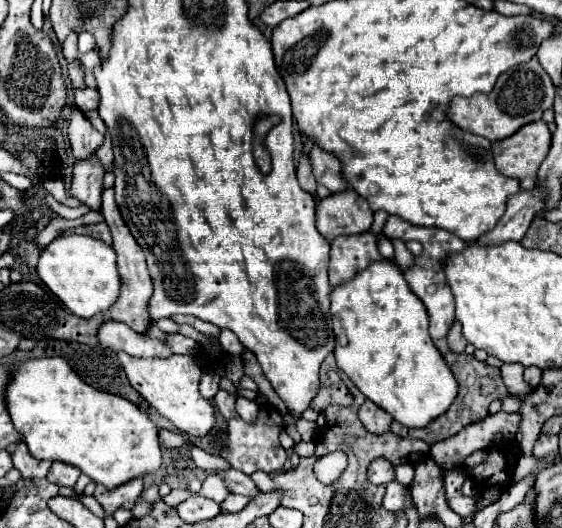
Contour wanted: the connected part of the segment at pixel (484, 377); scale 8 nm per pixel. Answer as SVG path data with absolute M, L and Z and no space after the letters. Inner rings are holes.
M439 339L439 341L435 341L435 345L437 345L437 349L441 351L441 355L445 357L445 361L447 361L447 365L453 369L453 373L455 373L455 379L457 379L457 383L459 383L459 395L457 395L457 399L455 399L455 403L451 405L451 409L445 413L445 415L441 415L441 419L435 419L435 423L431 423L431 427L425 427L423 431L421 431L421 439L427 443L427 441L433 441L433 437L449 437L449 435L457 435L463 427L467 427L467 425L471 425L471 423L475 423L475 421L481 421L481 419L485 419L487 415L489 415L489 403L495 399L495 367L491 367L491 365L487 365L487 363L483 363L483 361L477 361L473 355L467 355L467 353L461 353L461 355L457 355L457 353L453 353L449 347L447 347L447 343L445 343L445 339Z

